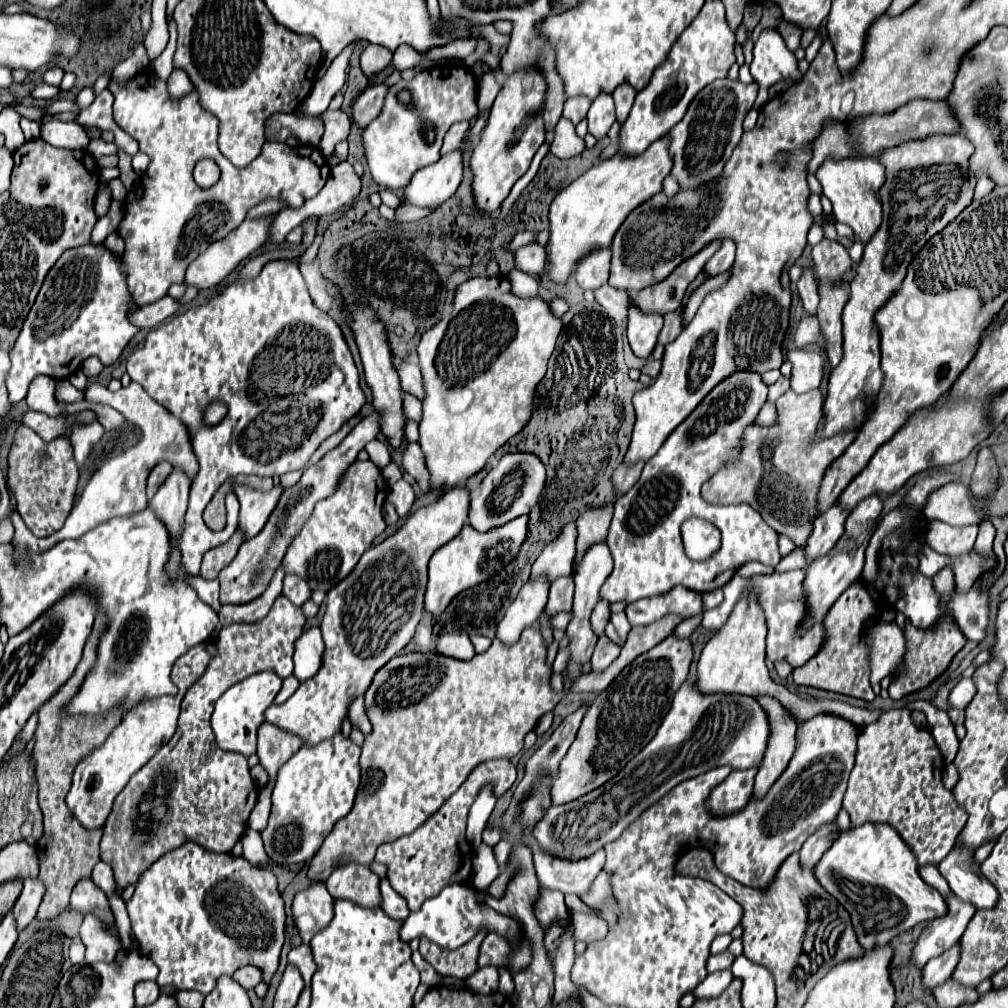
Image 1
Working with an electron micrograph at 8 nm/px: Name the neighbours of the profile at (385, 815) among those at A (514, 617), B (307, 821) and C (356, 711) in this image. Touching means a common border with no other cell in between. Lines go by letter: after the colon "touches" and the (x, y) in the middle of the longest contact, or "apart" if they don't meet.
A: touches (518, 638)
B: touches (350, 808)
C: touches (367, 716)

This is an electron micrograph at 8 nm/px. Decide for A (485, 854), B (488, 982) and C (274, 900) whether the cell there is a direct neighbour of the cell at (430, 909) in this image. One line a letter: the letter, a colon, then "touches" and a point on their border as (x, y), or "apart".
A: touches (475, 885)
B: touches (498, 979)
C: apart

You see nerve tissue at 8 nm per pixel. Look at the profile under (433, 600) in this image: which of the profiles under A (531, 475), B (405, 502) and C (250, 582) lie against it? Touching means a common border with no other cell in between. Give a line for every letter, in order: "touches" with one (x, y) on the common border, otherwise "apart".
A: touches (497, 525)
B: apart
C: apart

